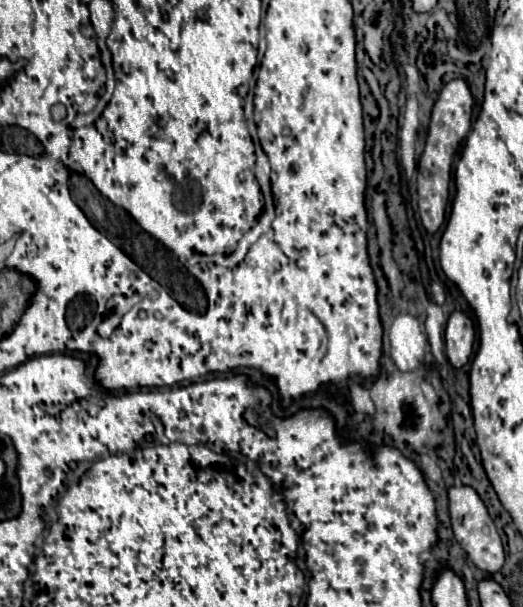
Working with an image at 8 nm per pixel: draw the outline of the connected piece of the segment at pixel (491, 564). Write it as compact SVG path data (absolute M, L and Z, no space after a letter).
M452 486L448 490L448 498L450 498L450 518L452 518L452 530L454 536L458 540L458 544L468 552L470 560L484 572L494 574L502 568L504 564L504 548L502 548L502 540L496 532L496 526L492 522L492 518L488 516L488 510L484 506L484 502L480 500L480 496L476 494L474 488L470 486Z

